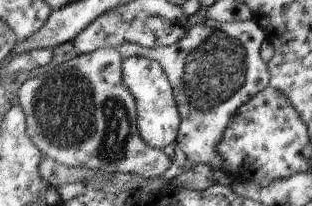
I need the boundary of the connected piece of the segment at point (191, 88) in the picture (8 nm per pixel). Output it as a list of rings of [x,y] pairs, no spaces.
[[[207,18],[204,23],[191,27],[189,33],[175,45],[149,48],[139,43],[127,42],[121,47],[126,59],[145,56],[160,61],[164,65],[174,84],[175,95],[178,97],[182,112],[183,123],[177,142],[193,163],[209,165],[214,172],[214,179],[219,184],[230,185],[234,182],[234,179],[223,169],[223,156],[219,155],[217,150],[219,141],[223,139],[227,126],[238,114],[238,110],[270,85],[269,64],[263,61],[260,54],[261,45],[267,38],[265,29],[256,20],[219,22]]]

